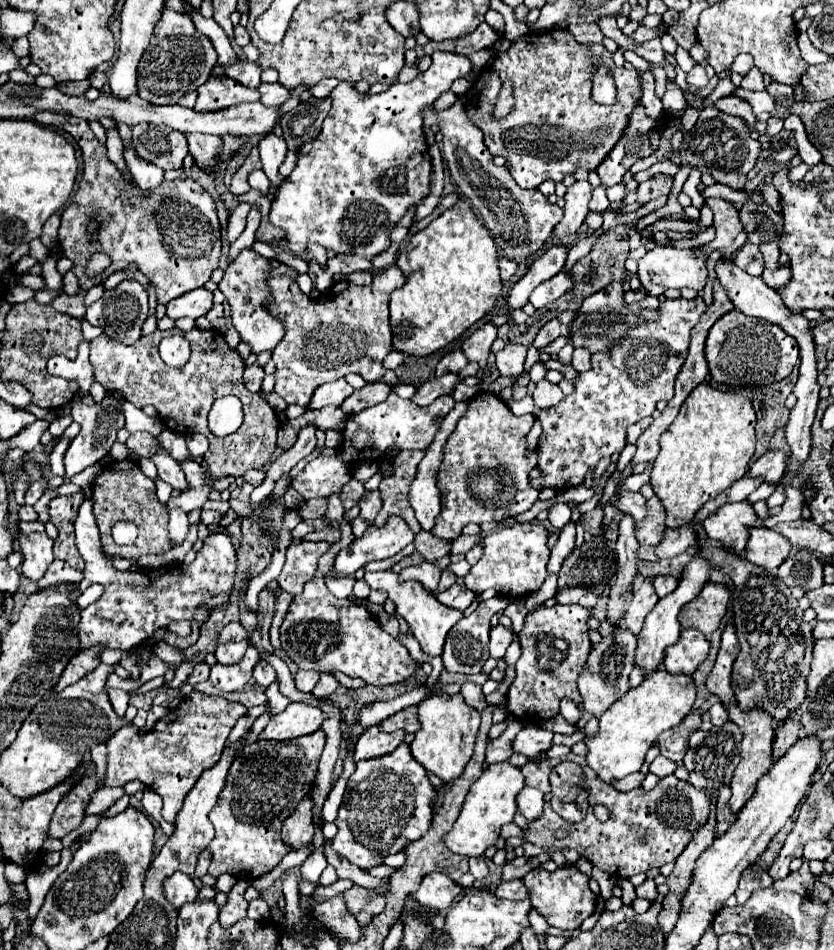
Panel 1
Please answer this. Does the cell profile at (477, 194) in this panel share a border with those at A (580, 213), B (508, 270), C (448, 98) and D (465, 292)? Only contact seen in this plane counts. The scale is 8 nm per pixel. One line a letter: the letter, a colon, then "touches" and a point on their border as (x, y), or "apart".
A: touches (559, 220)
B: touches (507, 258)
C: touches (445, 108)
D: touches (481, 221)

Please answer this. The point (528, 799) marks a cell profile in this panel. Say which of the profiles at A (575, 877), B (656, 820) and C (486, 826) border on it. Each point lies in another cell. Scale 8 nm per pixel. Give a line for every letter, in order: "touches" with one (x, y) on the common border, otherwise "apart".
A: apart
B: touches (539, 816)
C: touches (518, 795)

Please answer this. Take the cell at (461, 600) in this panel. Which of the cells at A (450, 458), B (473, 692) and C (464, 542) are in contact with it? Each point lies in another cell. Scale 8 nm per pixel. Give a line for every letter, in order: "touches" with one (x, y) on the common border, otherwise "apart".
A: apart
B: apart
C: apart

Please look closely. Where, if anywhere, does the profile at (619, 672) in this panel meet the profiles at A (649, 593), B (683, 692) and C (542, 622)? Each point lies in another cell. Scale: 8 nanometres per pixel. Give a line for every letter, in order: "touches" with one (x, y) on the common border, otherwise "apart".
A: touches (629, 630)
B: touches (614, 703)
C: touches (580, 675)

